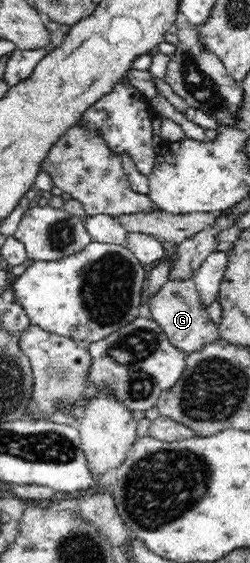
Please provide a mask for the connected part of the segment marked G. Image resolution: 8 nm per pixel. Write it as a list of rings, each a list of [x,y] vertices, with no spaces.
[[[192,278],[188,281],[168,281],[152,297],[148,299],[148,307],[152,320],[156,321],[175,348],[187,354],[202,349],[212,341],[218,341],[218,325],[210,319],[207,307],[200,305],[198,290]]]

